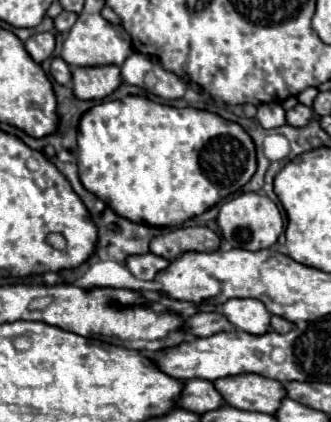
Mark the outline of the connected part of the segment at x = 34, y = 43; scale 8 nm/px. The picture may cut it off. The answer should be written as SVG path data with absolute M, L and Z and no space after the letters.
M39 32L25 42L25 48L35 62L43 62L55 50L55 36L53 36L53 32Z

